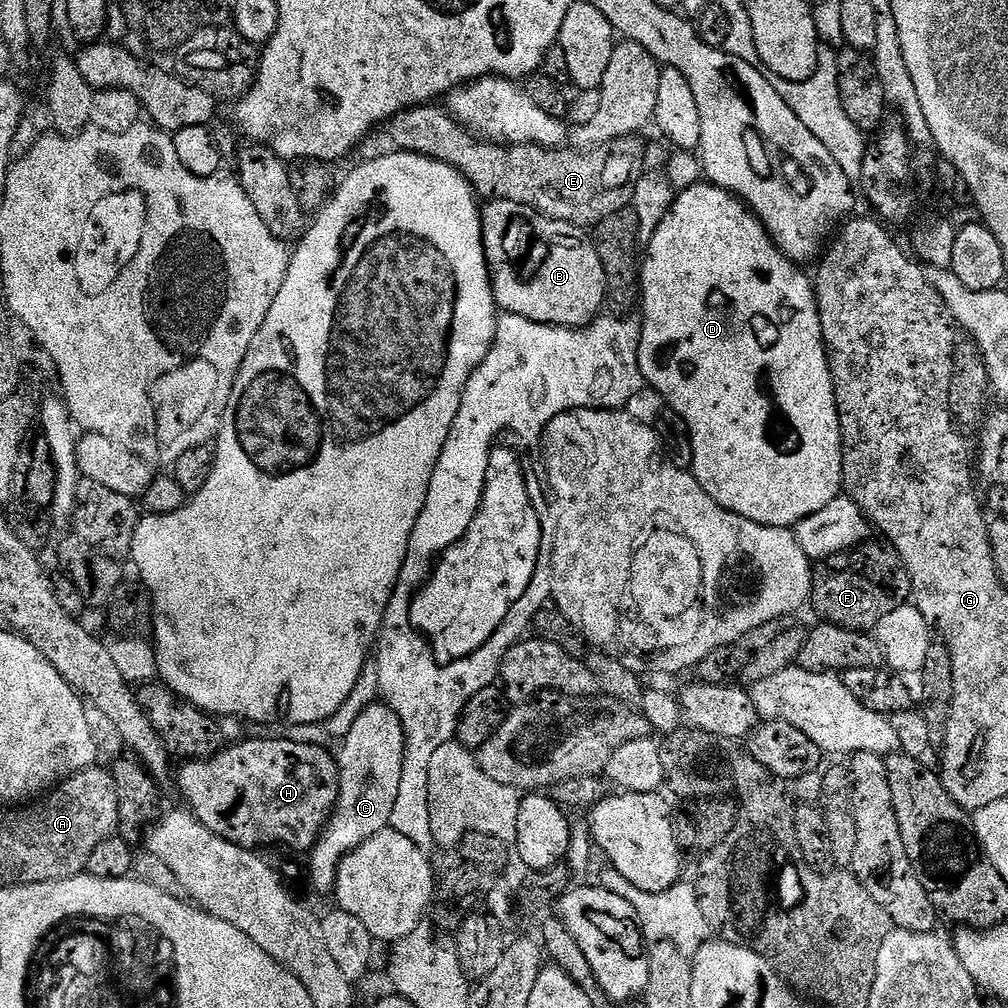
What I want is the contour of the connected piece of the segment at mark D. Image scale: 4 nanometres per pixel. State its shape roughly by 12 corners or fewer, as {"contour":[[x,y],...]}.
{"contour":[[731,192],[647,241],[638,362],[726,510],[841,495],[832,376],[756,376],[788,257]]}

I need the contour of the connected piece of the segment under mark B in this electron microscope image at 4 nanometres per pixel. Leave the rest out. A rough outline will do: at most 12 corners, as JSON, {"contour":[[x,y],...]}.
{"contour":[[495,198],[481,226],[501,313],[587,328],[609,295],[585,229]]}

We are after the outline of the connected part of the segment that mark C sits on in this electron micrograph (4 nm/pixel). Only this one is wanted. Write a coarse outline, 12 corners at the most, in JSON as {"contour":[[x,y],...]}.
{"contour":[[383,702],[353,718],[340,797],[307,857],[316,892],[391,822],[404,727]]}

